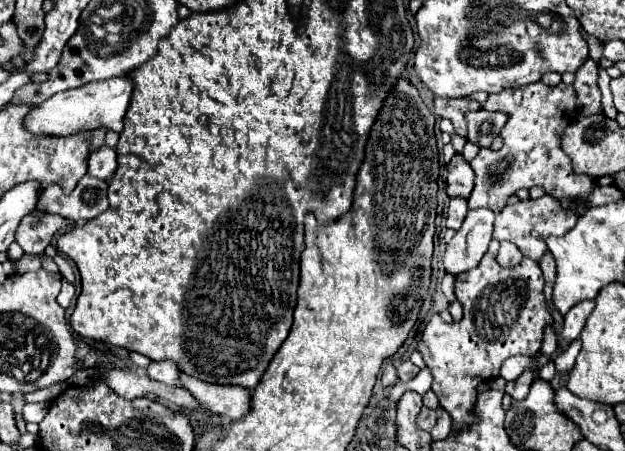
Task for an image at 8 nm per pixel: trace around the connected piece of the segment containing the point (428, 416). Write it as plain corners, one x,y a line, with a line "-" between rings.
423,406
421,412
419,412
419,418
417,418
417,426
429,432
429,430
435,426
435,422
437,422
437,414
435,414
435,410
429,410
429,408

